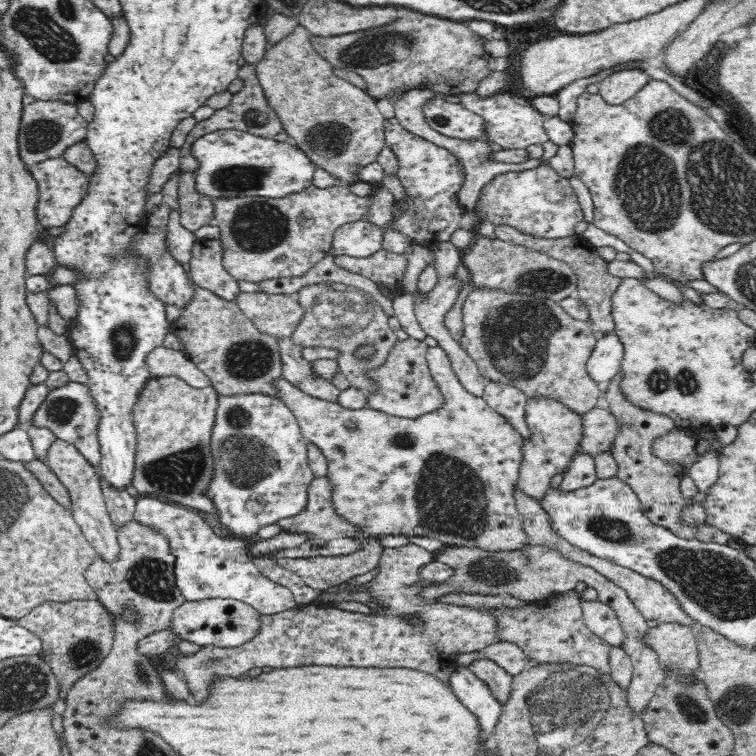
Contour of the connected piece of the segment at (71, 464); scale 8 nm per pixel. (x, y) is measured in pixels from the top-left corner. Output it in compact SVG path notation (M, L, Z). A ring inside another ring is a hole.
M57 438L48 447L43 460L68 489L70 512L82 531L84 531L88 543L92 544L94 550L98 551L106 561L113 561L120 552L120 546L117 542L117 528L107 511L97 470L92 468L92 465L78 452L73 444L60 438Z

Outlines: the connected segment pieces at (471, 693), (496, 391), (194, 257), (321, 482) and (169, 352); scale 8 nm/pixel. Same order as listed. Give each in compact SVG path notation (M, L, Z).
M459 667L450 678L454 696L476 717L478 738L480 742L486 742L500 720L502 704L498 704L486 682L480 680L470 668Z
M488 381L482 398L493 410L510 419L525 441L530 440L532 431L525 419L525 409L529 400L527 394L515 386Z
M196 240L189 260L190 278L201 288L215 292L225 300L235 301L240 290L237 280L224 269L222 255L219 240Z
M327 477L315 478L307 490L306 508L294 516L277 520L275 523L285 532L309 534L323 540L358 539L368 535L361 528L352 526L336 514L331 494L330 481Z
M161 347L152 351L146 358L146 363L153 378L175 376L196 390L211 386L208 376L198 370L183 352L174 348Z

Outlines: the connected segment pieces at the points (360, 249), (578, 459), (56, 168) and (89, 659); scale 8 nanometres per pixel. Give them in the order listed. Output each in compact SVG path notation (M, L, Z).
M366 220L349 222L333 234L330 254L365 257L381 249L382 231Z
M576 454L572 458L567 472L562 475L563 479L557 486L557 489L562 492L570 492L592 484L597 479L594 456Z
M64 157L48 158L44 162L28 167L32 178L36 179L39 188L39 202L36 206L36 215L41 228L47 226L62 226L67 223L72 209L83 198L88 188L87 175L72 166Z
M72 599L70 601L44 601L32 612L19 618L18 624L39 636L41 656L52 667L63 686L61 696L65 700L67 690L84 673L96 668L112 650L115 640L115 628L111 614L97 599Z

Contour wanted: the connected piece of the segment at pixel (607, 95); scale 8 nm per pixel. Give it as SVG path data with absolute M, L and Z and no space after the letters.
M630 69L617 71L596 84L599 88L599 95L605 103L618 106L631 99L636 92L640 92L650 80L644 71Z

